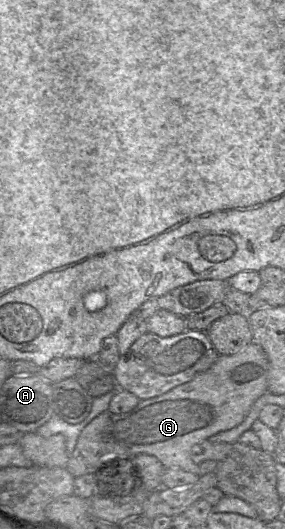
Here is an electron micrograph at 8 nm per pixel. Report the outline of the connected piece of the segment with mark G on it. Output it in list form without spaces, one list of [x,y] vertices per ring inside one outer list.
[[[255,342],[234,355],[219,356],[207,371],[163,395],[141,400],[128,413],[114,414],[106,411],[97,416],[79,435],[76,454],[82,456],[90,470],[109,460],[132,459],[136,455],[147,454],[156,457],[165,469],[180,469],[202,476],[199,465],[190,457],[191,449],[216,434],[235,428],[245,420],[256,400],[268,392],[268,371],[267,355]]]

